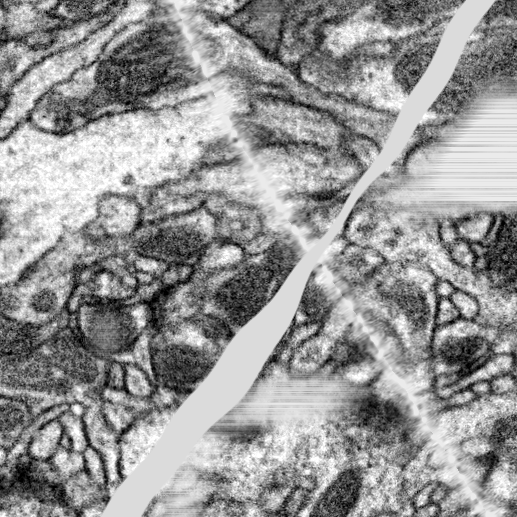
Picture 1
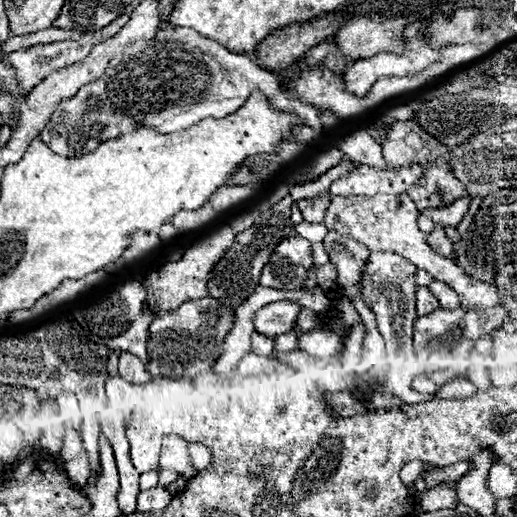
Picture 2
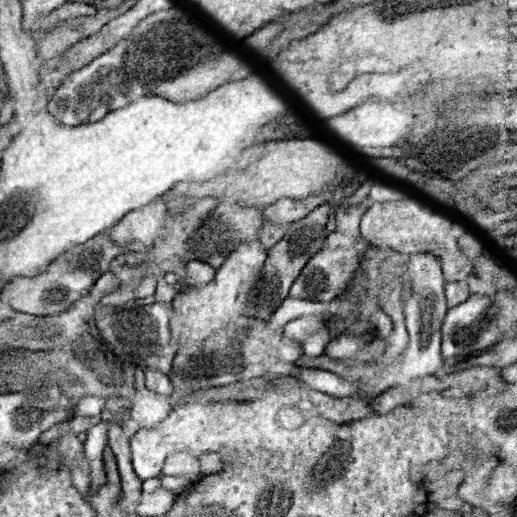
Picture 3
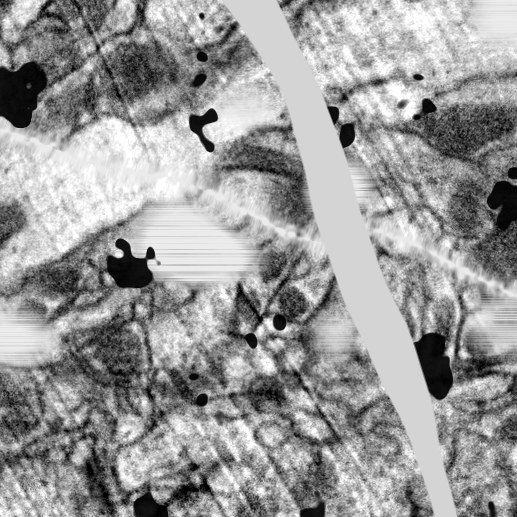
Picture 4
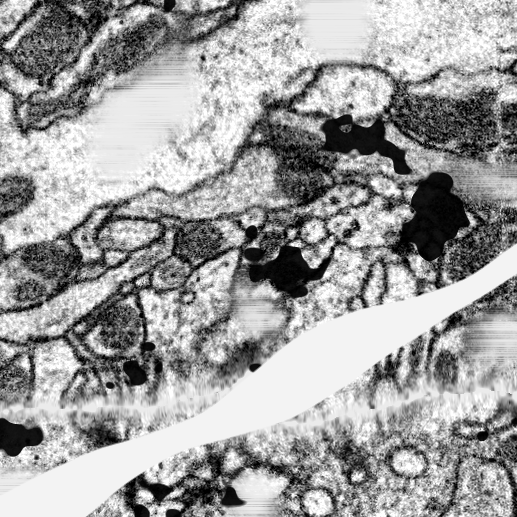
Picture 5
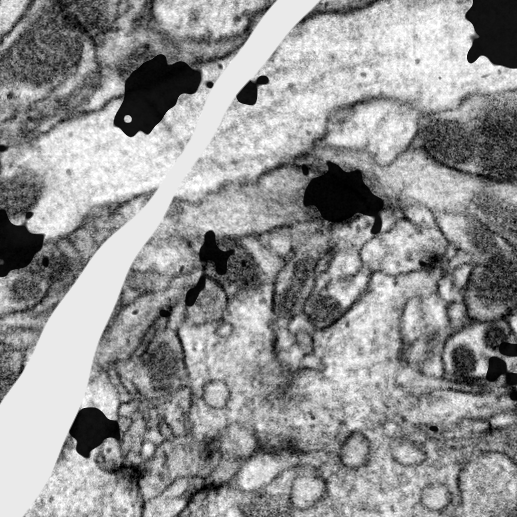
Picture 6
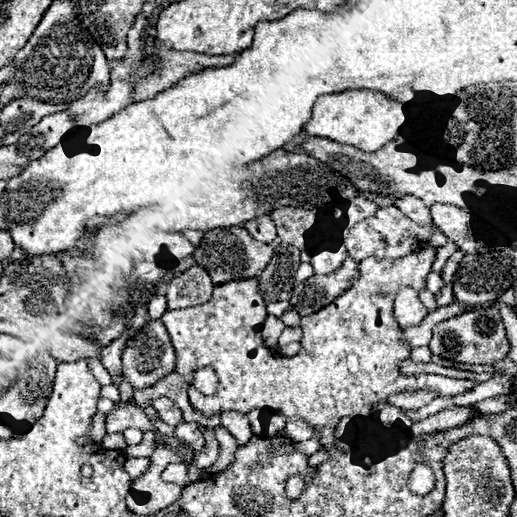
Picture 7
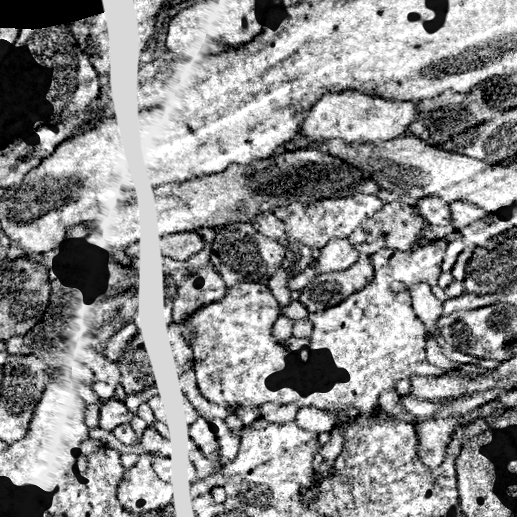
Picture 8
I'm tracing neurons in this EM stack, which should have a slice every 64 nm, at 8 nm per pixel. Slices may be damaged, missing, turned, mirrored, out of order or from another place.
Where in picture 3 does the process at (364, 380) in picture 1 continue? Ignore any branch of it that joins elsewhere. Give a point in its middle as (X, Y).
(340, 348)

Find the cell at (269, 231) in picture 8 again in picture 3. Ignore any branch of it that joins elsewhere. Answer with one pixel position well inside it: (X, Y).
(284, 212)

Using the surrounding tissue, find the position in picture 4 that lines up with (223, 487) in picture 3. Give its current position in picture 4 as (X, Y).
(206, 502)

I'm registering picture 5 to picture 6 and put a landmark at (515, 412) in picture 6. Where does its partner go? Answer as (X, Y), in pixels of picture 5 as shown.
(511, 413)

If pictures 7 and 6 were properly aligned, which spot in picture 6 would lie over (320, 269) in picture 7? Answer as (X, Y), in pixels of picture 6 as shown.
(333, 283)

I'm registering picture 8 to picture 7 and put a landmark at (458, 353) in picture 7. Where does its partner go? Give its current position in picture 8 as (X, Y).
(470, 346)

